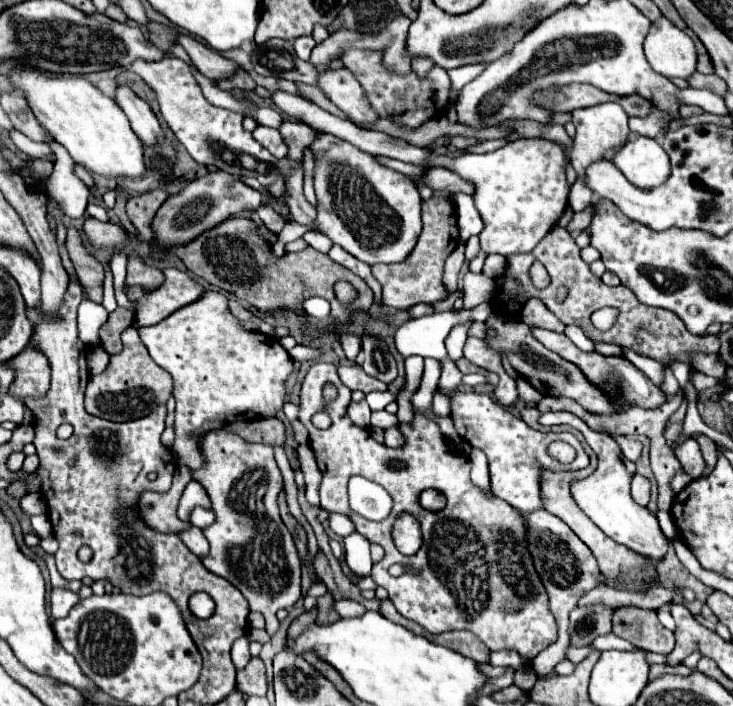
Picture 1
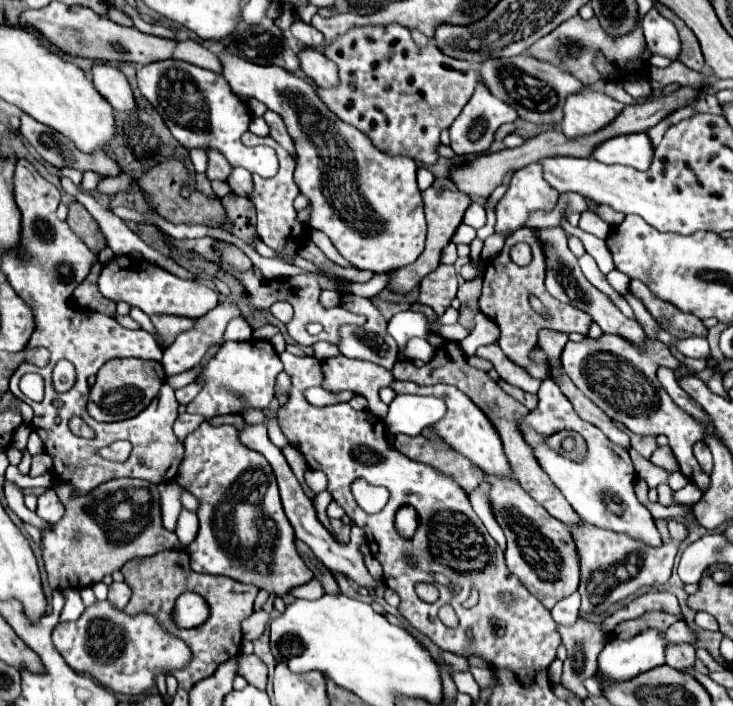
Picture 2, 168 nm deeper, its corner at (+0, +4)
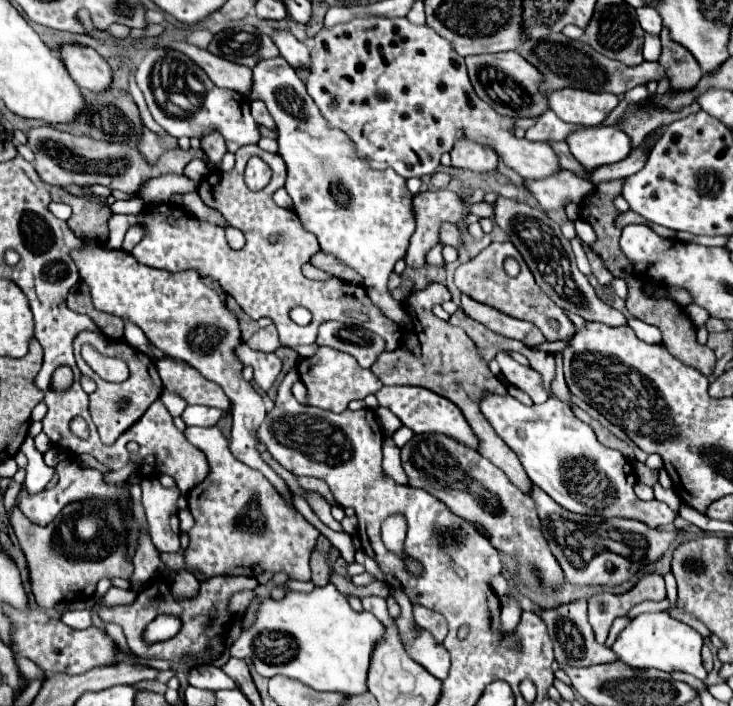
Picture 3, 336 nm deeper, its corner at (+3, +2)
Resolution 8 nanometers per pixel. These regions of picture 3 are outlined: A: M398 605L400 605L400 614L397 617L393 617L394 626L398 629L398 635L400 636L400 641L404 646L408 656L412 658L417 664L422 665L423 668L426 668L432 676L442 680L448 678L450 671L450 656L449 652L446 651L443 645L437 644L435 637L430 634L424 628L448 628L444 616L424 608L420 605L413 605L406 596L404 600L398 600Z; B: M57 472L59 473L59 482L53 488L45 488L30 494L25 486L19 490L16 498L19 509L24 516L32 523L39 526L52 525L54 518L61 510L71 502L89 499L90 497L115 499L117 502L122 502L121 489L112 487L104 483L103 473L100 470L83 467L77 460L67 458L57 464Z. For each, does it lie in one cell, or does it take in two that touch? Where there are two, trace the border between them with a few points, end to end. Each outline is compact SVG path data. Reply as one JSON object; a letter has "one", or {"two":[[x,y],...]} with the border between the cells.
{"A":{"two":[[413,605],[412,614],[414,621],[423,629]]},"B":"one"}

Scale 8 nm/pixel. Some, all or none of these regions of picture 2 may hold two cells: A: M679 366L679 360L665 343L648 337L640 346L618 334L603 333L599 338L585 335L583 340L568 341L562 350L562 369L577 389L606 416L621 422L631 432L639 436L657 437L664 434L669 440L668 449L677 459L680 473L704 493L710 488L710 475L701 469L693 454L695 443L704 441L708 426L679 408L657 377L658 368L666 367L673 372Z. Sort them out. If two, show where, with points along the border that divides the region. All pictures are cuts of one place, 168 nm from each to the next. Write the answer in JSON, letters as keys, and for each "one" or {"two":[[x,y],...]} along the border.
{"A":"one"}

